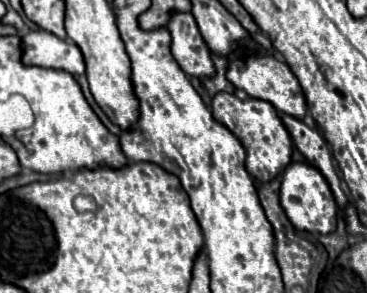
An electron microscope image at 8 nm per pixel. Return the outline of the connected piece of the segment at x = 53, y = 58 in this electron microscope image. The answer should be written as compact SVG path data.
M44 29L22 35L22 63L58 69L72 75L82 75L86 69L82 53L74 43L66 43Z

